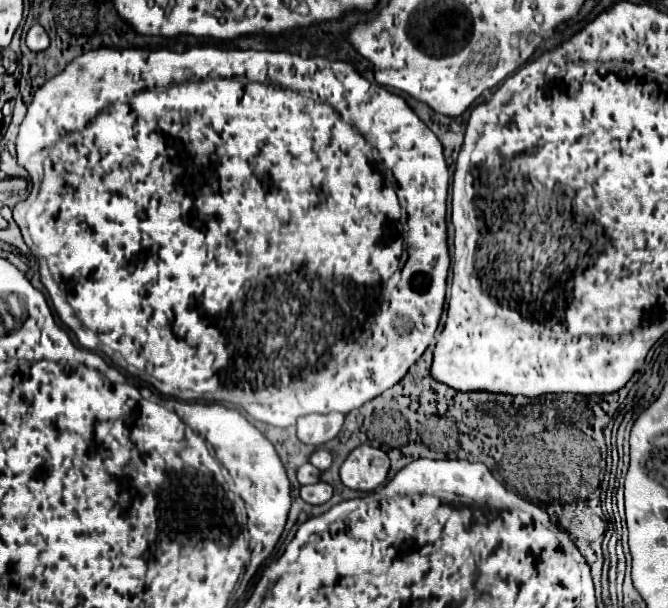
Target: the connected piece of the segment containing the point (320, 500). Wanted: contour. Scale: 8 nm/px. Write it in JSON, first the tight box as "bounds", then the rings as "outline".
{"bounds":[300,482,332,504],"outline":[[[316,482],[312,486],[302,486],[300,496],[308,504],[324,504],[332,498],[332,486],[326,482]]]}

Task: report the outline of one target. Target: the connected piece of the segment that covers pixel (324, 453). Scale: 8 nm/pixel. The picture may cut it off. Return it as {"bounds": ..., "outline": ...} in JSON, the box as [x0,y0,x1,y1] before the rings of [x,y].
{"bounds":[310,448,332,470],"outline":[[[316,448],[316,450],[312,452],[312,456],[310,456],[310,462],[312,462],[318,470],[326,470],[326,468],[330,468],[330,464],[332,464],[332,454],[330,454],[328,450],[324,450],[324,448]]]}

